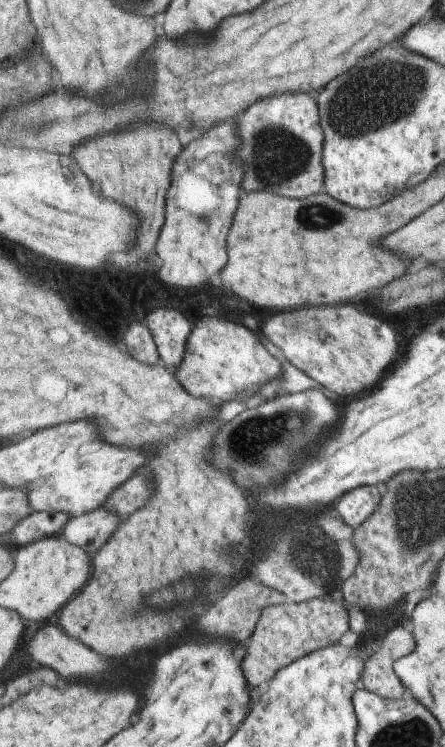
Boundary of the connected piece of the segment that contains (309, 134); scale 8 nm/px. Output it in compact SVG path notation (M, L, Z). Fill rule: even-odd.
M315 92L277 94L259 100L243 112L237 122L241 148L237 160L245 166L245 192L275 192L279 196L305 200L325 192L325 128L321 124L321 108L313 98Z

